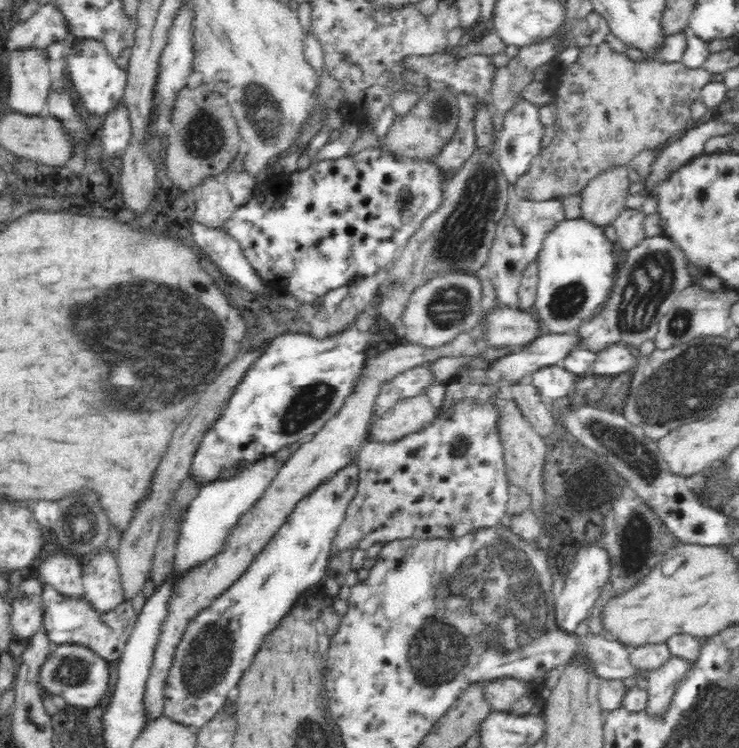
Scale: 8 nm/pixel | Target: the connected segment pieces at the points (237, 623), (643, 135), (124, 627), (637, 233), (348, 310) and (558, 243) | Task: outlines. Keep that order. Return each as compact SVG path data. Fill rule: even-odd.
M352 461L344 468L340 468L332 478L322 482L314 492L306 495L296 504L280 530L252 561L246 573L242 574L242 577L238 578L222 596L214 599L212 606L200 612L187 626L183 640L176 648L164 688L162 717L170 718L198 732L220 712L227 697L234 693L232 688L237 686L244 670L250 666L264 636L278 626L307 589L316 589L319 581L325 578L330 548L338 527L345 519L347 508L356 496L358 485L359 468L356 461Z
M607 41L596 46L580 47L575 62L563 67L560 84L556 86L553 103L556 104L556 135L530 164L527 174L510 185L515 200L546 202L558 196L580 194L594 177L612 167L626 167L642 150L659 151L668 140L680 134L691 121L691 107L700 97L700 90L712 80L712 73L702 67L690 68L681 62L663 63L645 58L632 61L625 53L609 47Z
M44 585L44 629L48 639L55 645L80 645L92 650L99 658L108 662L112 671L122 656L122 652L134 630L138 614L127 601L113 610L96 611L82 597L64 597L52 586Z
M624 209L620 217L613 220L614 230L618 235L617 241L620 242L624 250L630 250L638 246L645 240L644 219L645 213L641 209Z
M350 296L344 300L332 311L328 312L327 317L320 322L312 323L313 337L322 340L323 338L343 333L358 317L358 311L352 305Z
M581 216L577 219L564 219L546 236L536 260L538 282L536 300L532 308L543 333L574 333L582 323L588 322L601 312L615 285L614 277L618 271L612 259L612 248L613 244L605 236L603 228Z

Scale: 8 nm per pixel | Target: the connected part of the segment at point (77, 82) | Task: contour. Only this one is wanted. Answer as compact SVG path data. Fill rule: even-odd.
M74 40L67 53L67 65L70 70L70 80L76 94L82 100L82 106L93 115L105 116L122 102L125 86L127 85L127 71L120 69L111 57L103 42L98 40Z

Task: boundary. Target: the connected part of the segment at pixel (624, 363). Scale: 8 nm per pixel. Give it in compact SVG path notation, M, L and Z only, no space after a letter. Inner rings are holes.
M621 343L608 345L596 354L596 360L590 368L596 376L618 376L631 372L638 366L636 358L630 354L630 346Z

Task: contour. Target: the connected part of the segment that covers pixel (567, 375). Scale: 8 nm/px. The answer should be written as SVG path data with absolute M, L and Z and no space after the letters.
M557 364L533 372L529 379L537 392L550 404L554 400L568 396L574 391L574 382L579 382L576 374L558 367Z

